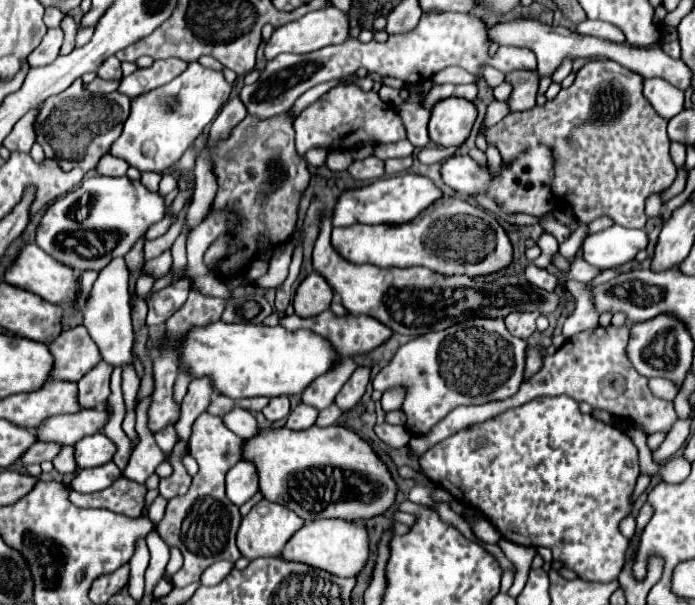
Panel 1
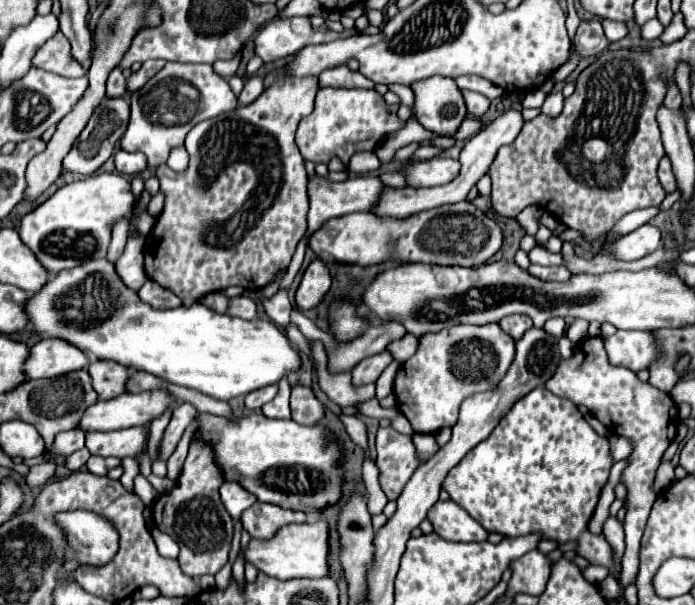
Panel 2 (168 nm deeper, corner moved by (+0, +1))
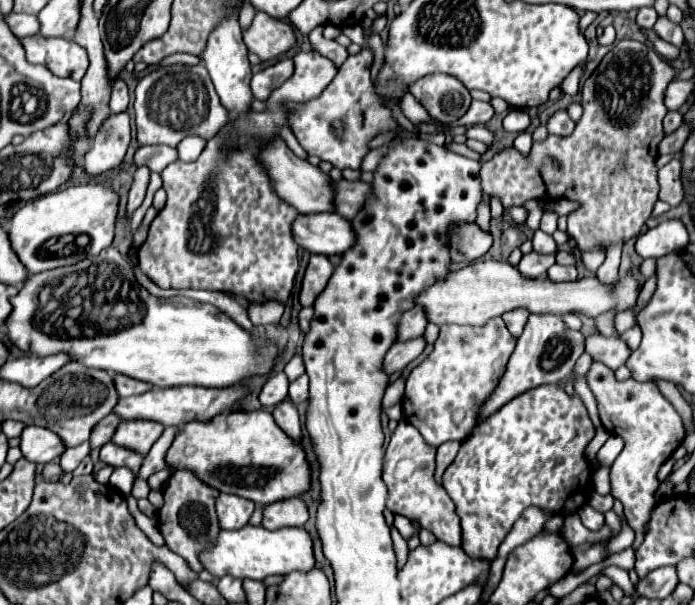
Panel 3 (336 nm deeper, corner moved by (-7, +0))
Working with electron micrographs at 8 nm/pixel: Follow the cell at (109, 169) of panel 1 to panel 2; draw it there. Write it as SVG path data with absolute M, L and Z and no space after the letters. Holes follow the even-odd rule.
M118 151L116 157L114 157L114 163L116 163L118 173L126 173L126 175L138 175L138 173L148 169L146 155L140 153L140 151L134 151L134 153Z

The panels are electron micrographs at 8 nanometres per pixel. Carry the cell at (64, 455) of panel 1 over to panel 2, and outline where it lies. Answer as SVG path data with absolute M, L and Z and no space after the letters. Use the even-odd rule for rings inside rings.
M84 447L84 449L80 449L80 451L76 451L76 453L72 453L72 455L68 457L66 467L68 467L70 471L80 471L80 469L86 465L88 457L90 457L90 451Z

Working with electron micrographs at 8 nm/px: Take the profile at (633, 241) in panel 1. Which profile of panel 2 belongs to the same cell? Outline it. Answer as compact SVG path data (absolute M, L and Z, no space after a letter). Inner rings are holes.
M646 223L642 227L638 227L636 231L620 237L614 243L614 251L616 251L618 259L636 261L636 259L642 259L642 257L654 253L660 247L660 239L662 239L660 229Z

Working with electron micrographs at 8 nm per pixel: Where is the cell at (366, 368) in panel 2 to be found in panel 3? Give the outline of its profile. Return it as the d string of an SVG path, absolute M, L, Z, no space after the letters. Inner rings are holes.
M417 338L417 340L407 340L407 342L397 342L393 344L385 358L383 358L383 370L387 374L395 374L401 372L411 360L415 360L425 348L425 340Z

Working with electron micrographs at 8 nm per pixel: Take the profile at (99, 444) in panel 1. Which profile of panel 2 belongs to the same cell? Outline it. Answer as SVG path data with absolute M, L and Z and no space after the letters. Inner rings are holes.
M128 427L118 431L90 431L86 447L92 455L132 457L140 463L140 473L150 475L152 459L148 455L148 431L144 427Z

